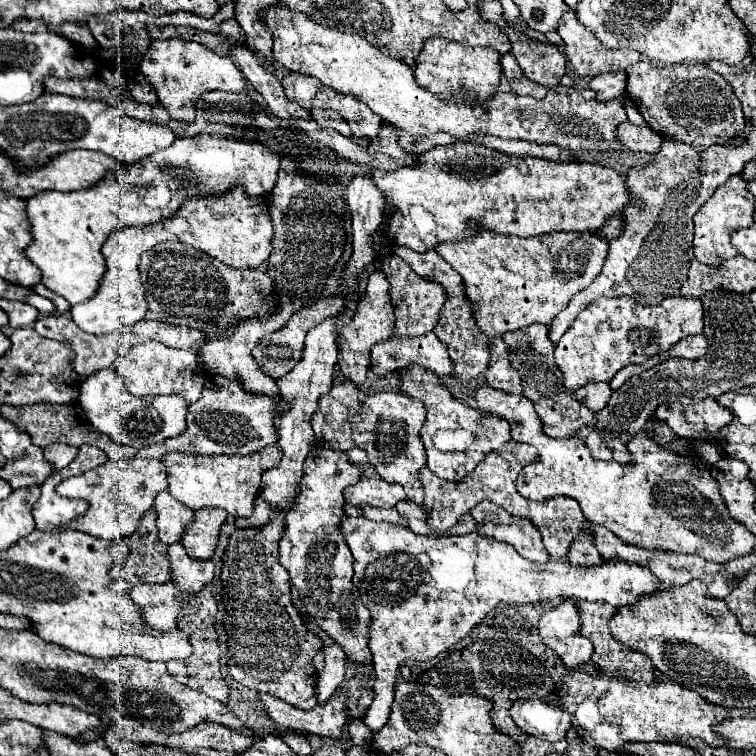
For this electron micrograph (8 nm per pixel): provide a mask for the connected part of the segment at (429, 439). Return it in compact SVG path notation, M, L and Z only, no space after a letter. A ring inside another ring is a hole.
M411 365L403 371L397 371L397 375L403 393L411 399L419 399L427 409L427 421L421 427L421 441L427 451L427 467L437 477L457 483L465 479L489 451L501 449L507 441L511 441L509 423L505 423L505 419L469 407L457 399L433 371L421 365Z

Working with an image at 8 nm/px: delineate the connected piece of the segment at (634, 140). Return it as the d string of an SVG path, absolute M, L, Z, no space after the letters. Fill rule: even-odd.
M621 123L617 127L617 139L623 147L631 151L645 151L645 153L655 153L661 147L663 137L655 133L649 125L633 125L633 123Z

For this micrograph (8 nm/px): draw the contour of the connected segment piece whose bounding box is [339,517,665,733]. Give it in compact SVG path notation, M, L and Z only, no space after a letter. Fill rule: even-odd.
M343 517L339 527L355 559L353 585L359 589L361 599L371 613L369 647L375 667L375 683L373 683L375 701L367 709L363 723L373 733L381 731L381 727L387 723L391 715L397 667L407 659L419 659L419 661L435 659L439 653L447 651L451 645L461 641L471 631L471 627L481 623L487 611L499 603L527 605L527 603L547 601L553 597L577 597L587 601L607 601L613 607L623 607L623 605L633 605L641 595L649 595L665 587L651 571L615 559L595 569L581 569L569 563L555 563L555 561L533 563L523 559L513 545L495 541L491 537L481 537L479 533L423 537L415 535L411 529L403 525L377 523L365 517Z

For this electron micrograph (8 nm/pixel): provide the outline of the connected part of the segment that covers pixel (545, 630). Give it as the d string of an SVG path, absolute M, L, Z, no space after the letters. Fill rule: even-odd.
M571 599L563 601L555 609L547 611L539 625L537 631L541 637L557 637L565 639L569 635L575 635L579 631L579 617L577 617L577 607Z

